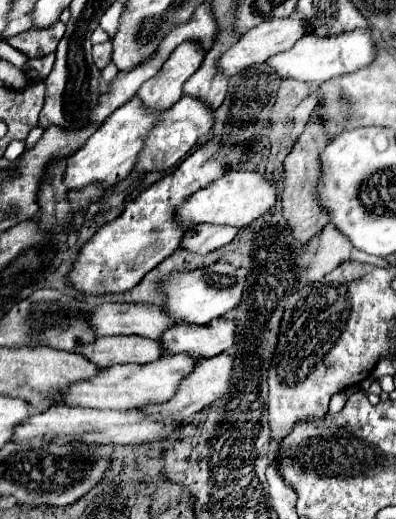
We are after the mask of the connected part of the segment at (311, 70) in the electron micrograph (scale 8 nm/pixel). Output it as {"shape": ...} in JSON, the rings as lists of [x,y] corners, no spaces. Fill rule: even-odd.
{"shape":[[[354,30],[352,34],[340,34],[328,38],[316,38],[314,34],[306,34],[292,46],[292,50],[270,56],[266,64],[280,78],[290,78],[300,82],[326,82],[328,78],[348,74],[352,70],[358,70],[360,66],[366,66],[374,58],[374,50],[376,46],[372,30]]]}

